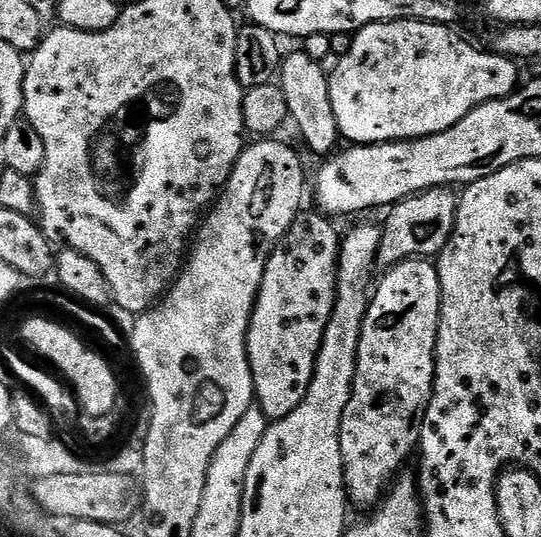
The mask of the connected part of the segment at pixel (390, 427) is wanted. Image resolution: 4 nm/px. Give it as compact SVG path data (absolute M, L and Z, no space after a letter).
M415 259L402 261L398 265L391 265L385 270L382 282L377 282L370 298L370 306L364 315L364 327L360 331L360 347L356 351L356 375L352 395L348 399L348 407L344 411L344 419L340 423L340 455L342 456L342 474L346 480L346 496L351 506L359 505L360 508L369 510L377 506L382 500L388 486L398 476L402 465L410 456L415 456L418 441L422 438L422 420L428 411L428 403L432 399L434 390L434 352L436 351L436 339L438 338L438 324L440 323L440 277L438 266L430 259Z

